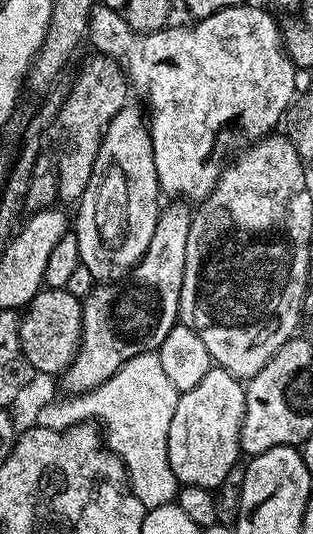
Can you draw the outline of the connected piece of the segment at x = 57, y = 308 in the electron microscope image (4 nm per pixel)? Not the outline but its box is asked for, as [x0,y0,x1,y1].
[20,289,82,377]

